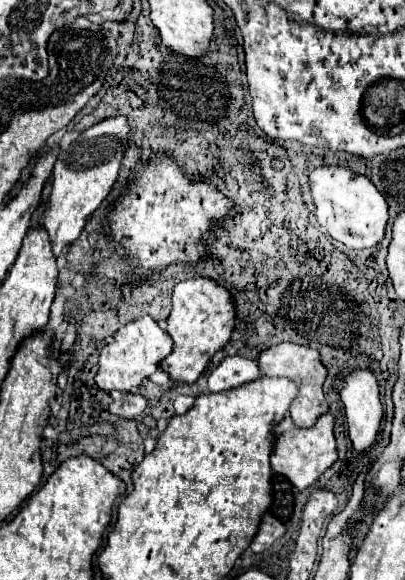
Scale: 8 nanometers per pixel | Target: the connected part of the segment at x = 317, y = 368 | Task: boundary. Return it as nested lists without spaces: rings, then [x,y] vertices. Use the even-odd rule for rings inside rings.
[[[278,344],[270,346],[260,352],[258,356],[258,366],[260,366],[260,376],[272,376],[272,378],[288,378],[298,386],[298,394],[294,402],[290,404],[290,418],[296,426],[300,428],[310,428],[314,420],[322,414],[328,412],[328,402],[322,392],[322,384],[326,380],[326,368],[320,362],[320,354],[308,346],[298,346],[298,344]]]

